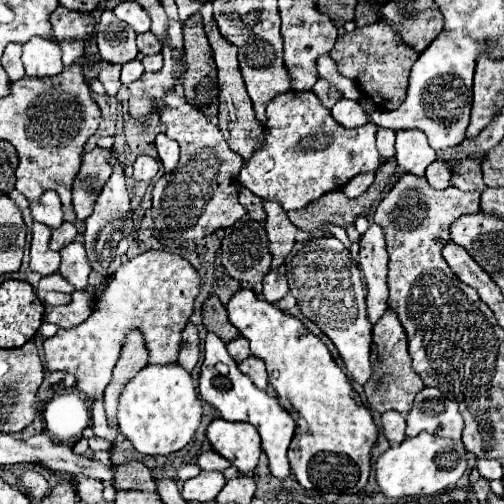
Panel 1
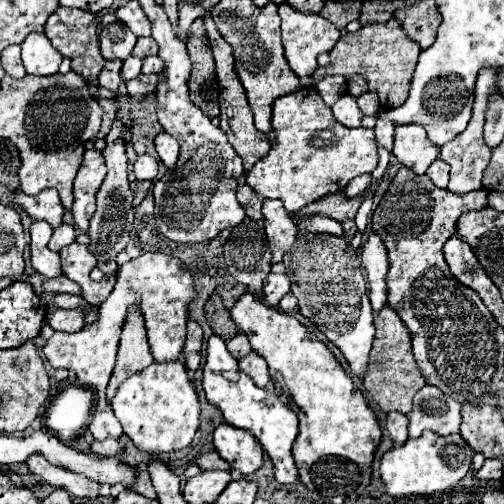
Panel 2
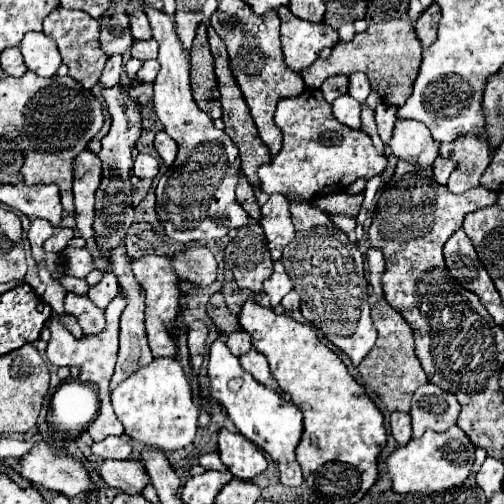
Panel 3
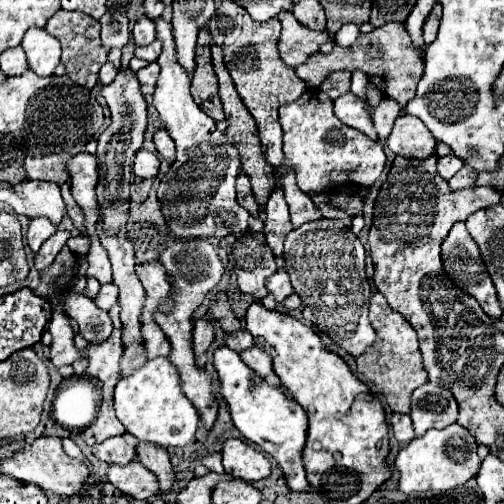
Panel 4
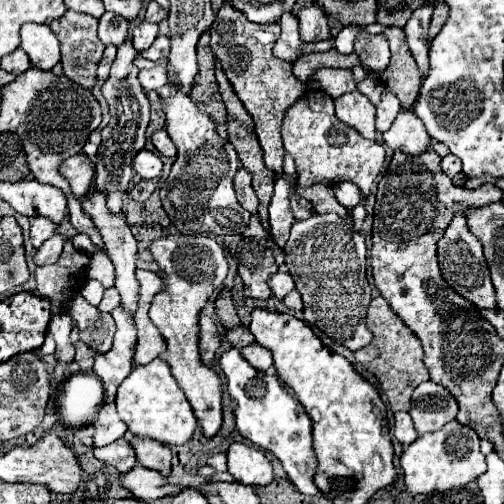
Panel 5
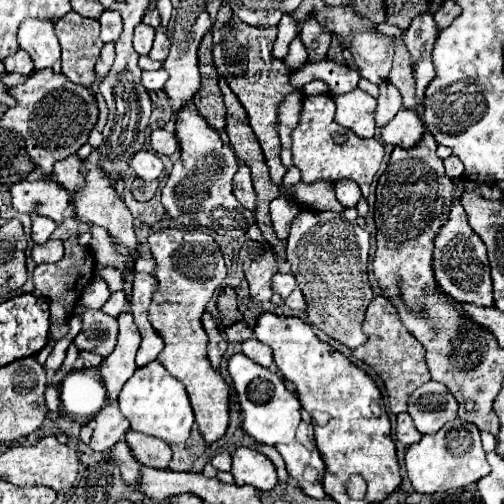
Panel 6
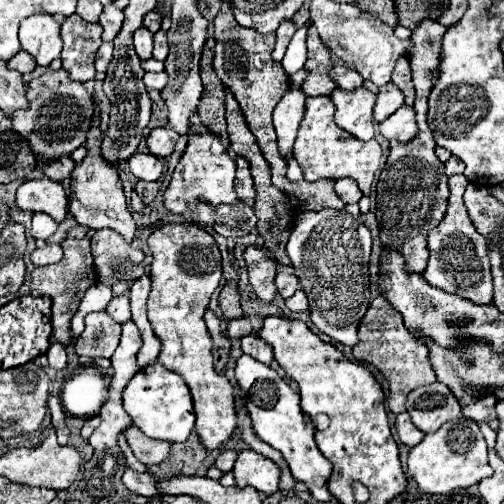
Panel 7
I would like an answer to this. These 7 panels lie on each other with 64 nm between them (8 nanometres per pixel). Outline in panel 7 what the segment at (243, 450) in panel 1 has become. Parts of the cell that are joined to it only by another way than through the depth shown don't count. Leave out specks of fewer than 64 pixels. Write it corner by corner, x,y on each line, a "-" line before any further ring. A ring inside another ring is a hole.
254,450
240,452
232,472
236,476
238,488
252,486
258,492
264,492
266,496
278,492
280,488
280,468

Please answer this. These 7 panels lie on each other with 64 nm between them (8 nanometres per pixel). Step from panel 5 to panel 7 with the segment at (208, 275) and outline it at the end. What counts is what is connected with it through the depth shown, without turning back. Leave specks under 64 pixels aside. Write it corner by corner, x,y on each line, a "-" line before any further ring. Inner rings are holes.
170,222
150,234
148,246
152,252
152,290
148,296
148,320
154,334
162,342
158,362
186,376
186,384
194,398
196,432
202,446
206,450
222,448
222,444
232,436
238,424
232,394
234,388
224,374
216,374
214,370
210,354
212,338
202,318
208,308
210,296
218,288
222,278
218,244
212,234
208,234
198,224

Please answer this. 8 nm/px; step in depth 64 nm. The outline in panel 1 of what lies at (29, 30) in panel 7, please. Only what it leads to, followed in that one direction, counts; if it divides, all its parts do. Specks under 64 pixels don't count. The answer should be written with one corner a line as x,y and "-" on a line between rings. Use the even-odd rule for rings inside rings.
32,36
22,48
22,62
28,76
56,76
62,70
60,56
60,46
40,36

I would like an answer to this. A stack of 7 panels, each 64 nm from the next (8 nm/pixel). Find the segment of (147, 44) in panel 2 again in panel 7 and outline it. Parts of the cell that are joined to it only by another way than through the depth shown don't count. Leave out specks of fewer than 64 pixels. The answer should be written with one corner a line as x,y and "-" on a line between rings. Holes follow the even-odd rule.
158,30
154,34
154,58
156,60
166,60
168,56
168,42
166,42
166,32

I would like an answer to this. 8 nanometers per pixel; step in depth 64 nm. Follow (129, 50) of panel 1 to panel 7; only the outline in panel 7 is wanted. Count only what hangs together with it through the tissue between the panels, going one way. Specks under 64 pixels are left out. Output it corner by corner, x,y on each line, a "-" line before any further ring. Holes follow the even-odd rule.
106,4
104,6
104,10
100,14
100,24
104,26
104,34
102,34
104,42
112,42
114,40
114,36
122,28
122,20
124,20
122,10
118,10
114,4

